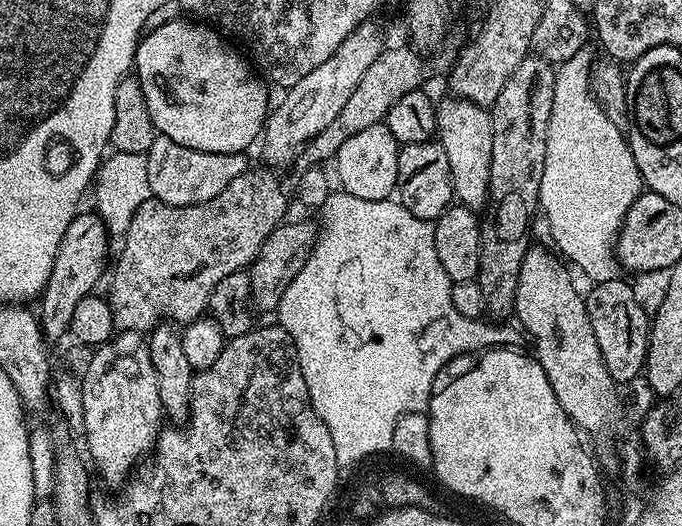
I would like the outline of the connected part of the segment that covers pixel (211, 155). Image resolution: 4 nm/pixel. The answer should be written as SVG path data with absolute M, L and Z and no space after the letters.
M157 135L146 155L153 197L170 206L190 206L198 202L210 202L214 194L222 194L222 190L226 190L226 186L230 186L234 178L238 178L250 168L244 152L190 150L186 146L178 146L178 142L170 142L170 138L162 135Z

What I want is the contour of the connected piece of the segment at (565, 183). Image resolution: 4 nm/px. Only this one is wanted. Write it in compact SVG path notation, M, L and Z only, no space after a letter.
M585 46L555 69L554 96L545 138L545 165L542 168L538 204L539 207L544 207L544 220L548 223L548 232L552 235L553 242L556 243L555 251L569 265L577 264L589 276L589 281L601 284L617 275L618 261L614 255L614 245L620 229L624 227L628 207L641 194L642 181L627 135L607 117L593 95L590 79L593 66L591 47Z

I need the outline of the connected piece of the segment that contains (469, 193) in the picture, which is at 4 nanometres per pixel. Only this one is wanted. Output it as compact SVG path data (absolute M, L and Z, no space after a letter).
M447 99L436 104L436 136L442 150L446 150L446 162L450 162L452 190L455 199L464 207L480 210L489 199L492 113L469 100Z

